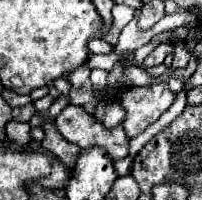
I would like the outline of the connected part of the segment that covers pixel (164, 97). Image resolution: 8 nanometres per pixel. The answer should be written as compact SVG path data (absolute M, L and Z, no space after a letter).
M153 84L149 88L127 88L119 90L117 100L127 110L123 128L129 138L141 134L147 126L159 120L159 116L173 104L175 94L167 84Z

